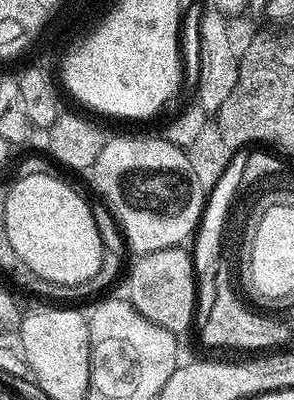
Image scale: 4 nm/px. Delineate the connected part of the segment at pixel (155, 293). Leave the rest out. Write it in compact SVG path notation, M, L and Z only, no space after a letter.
M187 247L163 248L135 257L128 272L126 298L150 322L166 330L183 334L192 324L196 312L196 284L198 277L193 268L193 253Z

